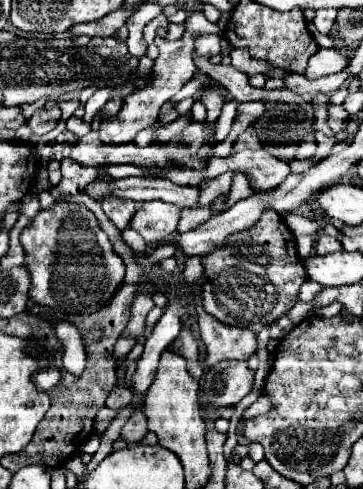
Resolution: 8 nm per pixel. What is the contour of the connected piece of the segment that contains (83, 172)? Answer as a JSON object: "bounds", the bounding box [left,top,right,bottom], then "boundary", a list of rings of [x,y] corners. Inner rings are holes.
{"bounds":[49,159,97,199],"boundary":[[[73,159],[61,161],[61,173],[63,173],[61,183],[49,189],[49,193],[55,199],[59,199],[61,195],[81,195],[85,191],[85,185],[89,185],[97,175],[95,167],[83,167]]]}

